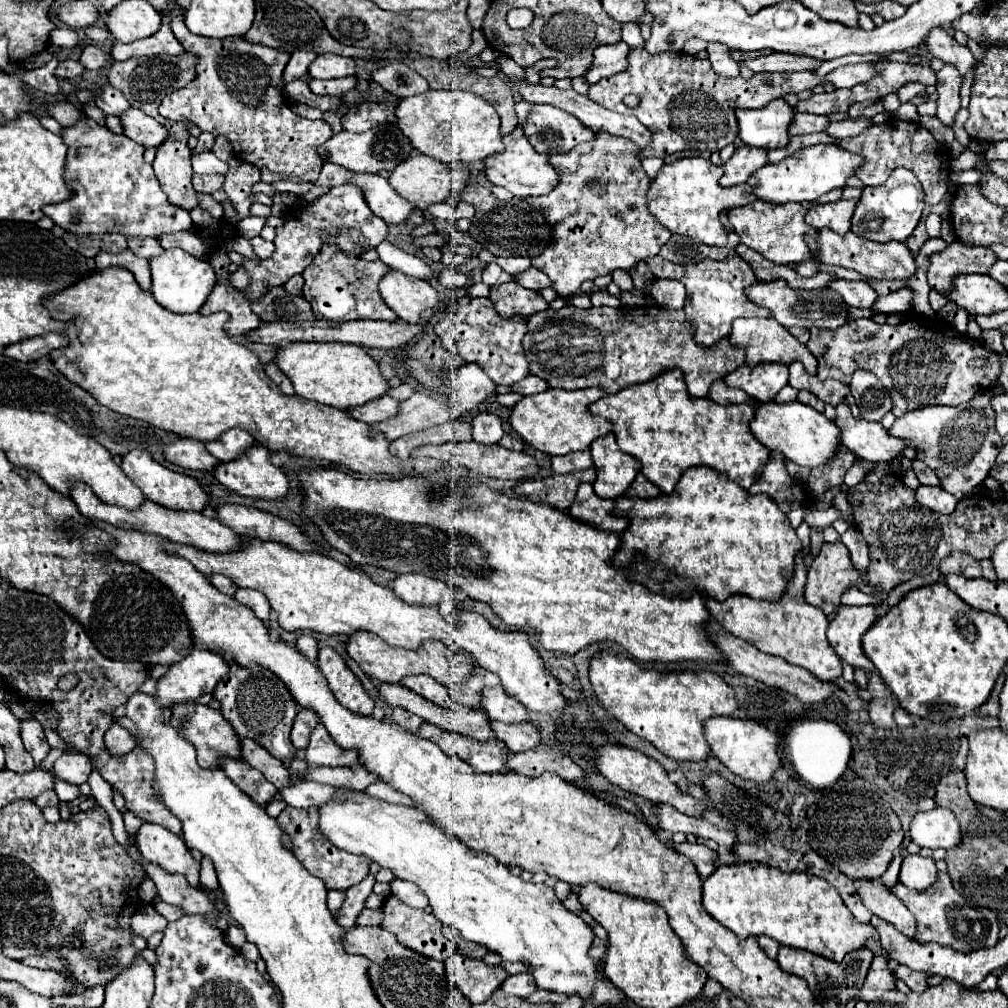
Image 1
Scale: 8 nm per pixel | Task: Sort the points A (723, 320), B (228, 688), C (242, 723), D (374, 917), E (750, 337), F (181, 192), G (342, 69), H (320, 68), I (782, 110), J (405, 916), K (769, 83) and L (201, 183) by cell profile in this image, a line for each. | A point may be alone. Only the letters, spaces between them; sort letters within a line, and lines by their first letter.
A
B C
D
E
F
G H
I
J
K
L

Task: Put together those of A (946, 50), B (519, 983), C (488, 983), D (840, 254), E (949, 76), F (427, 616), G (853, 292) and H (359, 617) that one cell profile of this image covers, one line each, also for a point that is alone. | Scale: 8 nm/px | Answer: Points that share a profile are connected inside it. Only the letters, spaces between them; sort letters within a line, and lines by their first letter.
A
B
C
D
E
F H
G

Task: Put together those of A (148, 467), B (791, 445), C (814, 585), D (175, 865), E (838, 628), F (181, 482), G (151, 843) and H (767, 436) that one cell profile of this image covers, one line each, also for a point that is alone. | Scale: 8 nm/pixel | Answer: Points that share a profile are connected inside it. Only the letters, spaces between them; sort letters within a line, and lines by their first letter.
A F
B H
C
D G
E

